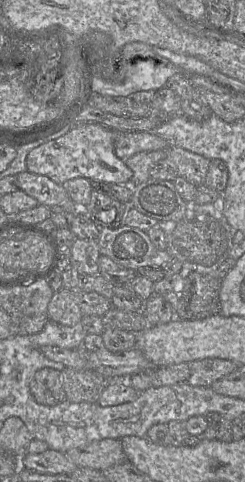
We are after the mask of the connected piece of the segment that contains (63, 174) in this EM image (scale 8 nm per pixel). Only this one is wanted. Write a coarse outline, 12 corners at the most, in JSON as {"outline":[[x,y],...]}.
{"outline":[[95,123],[32,149],[27,171],[58,184],[130,185],[115,132]]}

